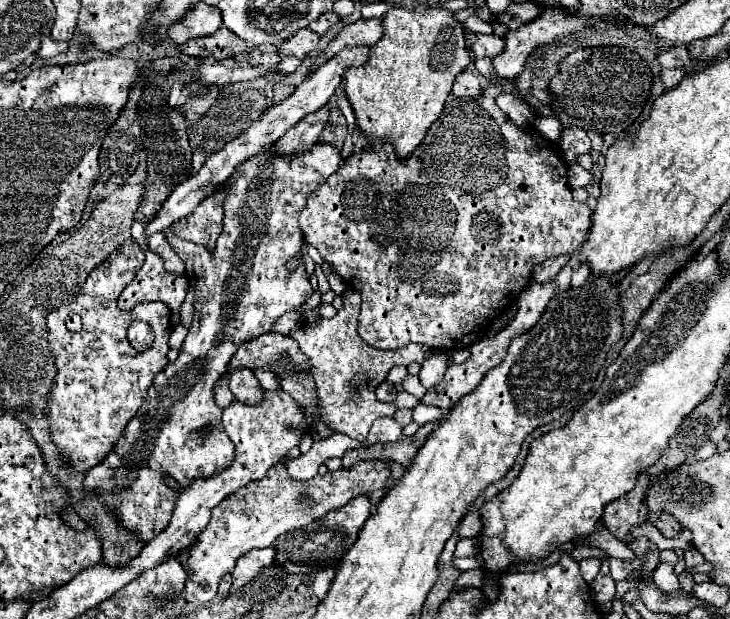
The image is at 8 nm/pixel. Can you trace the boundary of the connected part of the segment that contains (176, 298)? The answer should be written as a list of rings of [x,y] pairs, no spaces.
[[[151,250],[145,252],[145,262],[135,280],[123,290],[119,308],[133,308],[135,304],[161,300],[173,312],[179,312],[189,290],[187,278],[165,270],[163,261]]]

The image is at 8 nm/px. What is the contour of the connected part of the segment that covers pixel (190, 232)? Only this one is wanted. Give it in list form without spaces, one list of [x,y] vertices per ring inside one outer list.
[[[219,192],[219,194],[203,200],[203,204],[199,204],[199,208],[195,208],[195,212],[191,212],[191,216],[185,216],[183,220],[175,222],[173,224],[175,234],[181,240],[189,240],[189,242],[205,246],[207,250],[213,250],[215,240],[221,234],[223,196],[225,196],[225,192]]]

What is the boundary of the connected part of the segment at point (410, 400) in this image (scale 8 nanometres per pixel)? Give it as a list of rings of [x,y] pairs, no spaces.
[[[399,392],[395,398],[395,406],[397,408],[415,408],[419,404],[419,400],[407,392]]]

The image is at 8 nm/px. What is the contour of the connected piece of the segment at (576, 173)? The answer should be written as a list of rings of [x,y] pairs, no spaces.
[[[581,164],[569,166],[569,188],[585,188],[591,182],[591,174]]]

